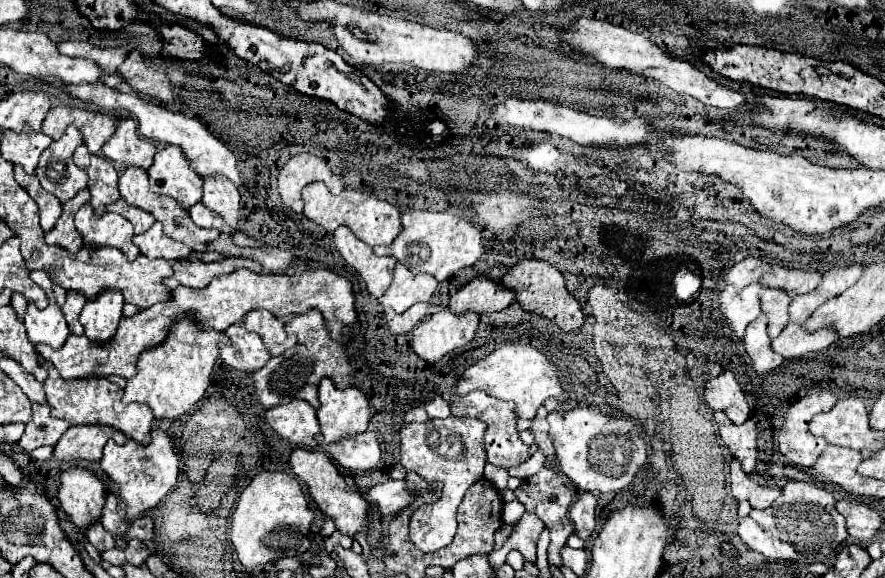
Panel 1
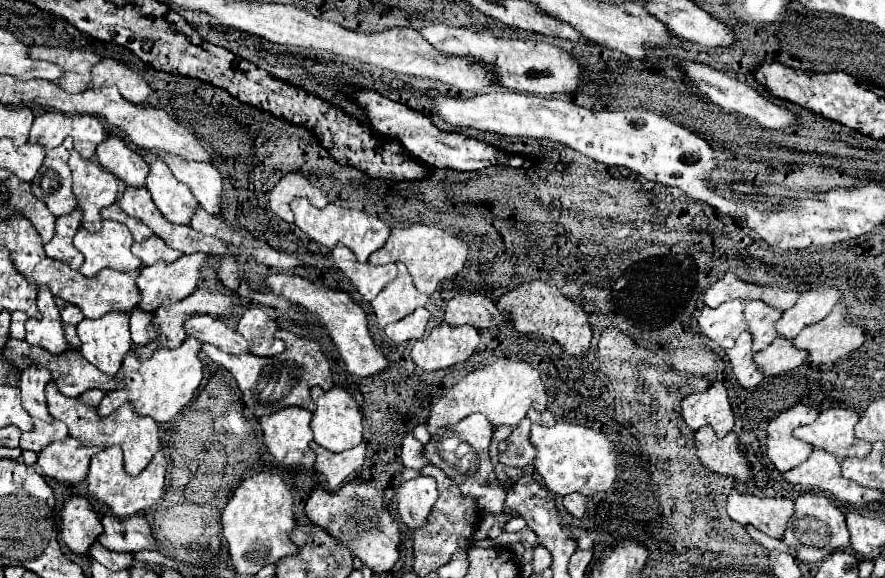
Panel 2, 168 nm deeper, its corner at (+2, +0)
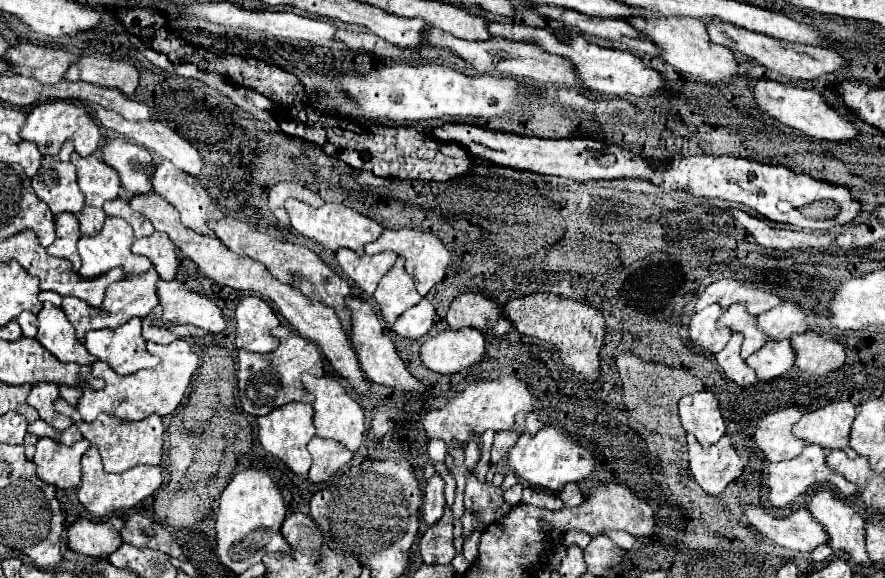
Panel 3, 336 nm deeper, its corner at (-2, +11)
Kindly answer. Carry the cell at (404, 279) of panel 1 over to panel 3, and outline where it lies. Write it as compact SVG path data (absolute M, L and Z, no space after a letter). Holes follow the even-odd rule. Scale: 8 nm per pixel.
M398 257L394 267L380 279L374 299L380 305L380 313L388 325L422 299L412 277L408 277L408 271L404 269L404 257Z

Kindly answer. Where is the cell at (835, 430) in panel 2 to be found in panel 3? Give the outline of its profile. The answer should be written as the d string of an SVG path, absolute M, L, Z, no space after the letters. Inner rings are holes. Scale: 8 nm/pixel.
M836 401L822 409L806 413L792 429L792 433L806 443L824 445L826 449L842 449L848 457L854 457L848 445L848 433L856 417L856 405L852 401Z

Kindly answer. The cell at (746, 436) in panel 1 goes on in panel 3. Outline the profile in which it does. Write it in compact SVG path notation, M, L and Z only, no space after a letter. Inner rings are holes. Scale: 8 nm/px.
M688 435L688 455L690 455L690 469L696 483L708 493L718 495L724 487L738 479L744 471L742 459L736 453L728 435L724 435L718 443L710 445L708 449L700 447L696 437Z

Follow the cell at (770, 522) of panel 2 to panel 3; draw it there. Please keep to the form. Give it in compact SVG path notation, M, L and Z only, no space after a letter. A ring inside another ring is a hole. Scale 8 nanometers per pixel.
M744 505L744 515L764 537L794 551L810 553L816 545L828 541L820 523L804 507L786 517L778 517L762 505Z

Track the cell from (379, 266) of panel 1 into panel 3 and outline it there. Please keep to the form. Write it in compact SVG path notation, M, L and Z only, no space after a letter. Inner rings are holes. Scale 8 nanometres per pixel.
M338 249L336 259L344 273L368 295L374 293L378 281L392 269L396 263L396 253L392 251L382 251L378 255L358 255L352 249Z

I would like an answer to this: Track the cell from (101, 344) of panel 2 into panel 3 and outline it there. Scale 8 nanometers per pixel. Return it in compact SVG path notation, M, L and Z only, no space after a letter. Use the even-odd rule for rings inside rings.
M130 319L116 329L88 331L86 349L96 359L106 361L118 375L130 375L138 369L158 365L158 359L144 347L140 319Z

